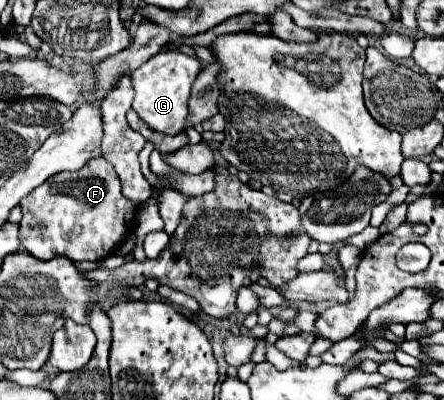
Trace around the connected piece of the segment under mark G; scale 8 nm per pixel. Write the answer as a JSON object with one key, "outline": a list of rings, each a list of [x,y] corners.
{"outline":[[[160,51],[150,61],[142,63],[132,73],[132,87],[134,87],[134,101],[132,109],[138,113],[142,121],[150,125],[150,129],[166,133],[166,135],[178,135],[184,127],[186,115],[188,115],[188,97],[190,87],[198,73],[202,71],[202,63],[196,57],[188,57],[182,51]]]}

